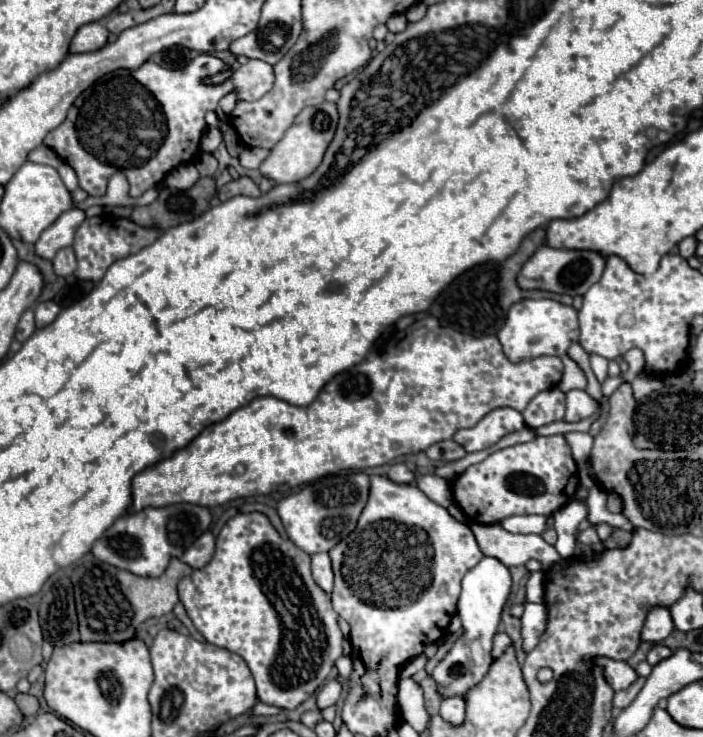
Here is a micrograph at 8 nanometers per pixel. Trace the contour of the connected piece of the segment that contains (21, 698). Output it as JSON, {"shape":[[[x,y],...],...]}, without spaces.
{"shape":[[[18,694],[18,696],[16,696],[16,702],[18,702],[18,706],[22,708],[24,716],[32,716],[32,714],[36,714],[38,708],[40,708],[40,702],[38,702],[34,696],[30,696],[30,694]]]}

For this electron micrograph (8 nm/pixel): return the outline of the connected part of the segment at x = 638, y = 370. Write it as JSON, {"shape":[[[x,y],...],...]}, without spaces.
{"shape":[[[632,348],[624,354],[624,360],[628,362],[628,376],[636,378],[644,372],[644,354],[638,348]]]}

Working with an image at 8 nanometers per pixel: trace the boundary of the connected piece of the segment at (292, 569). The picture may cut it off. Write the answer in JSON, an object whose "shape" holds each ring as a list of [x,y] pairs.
{"shape":[[[250,512],[250,514],[238,514],[234,518],[230,518],[224,528],[220,530],[218,538],[216,538],[216,554],[214,558],[208,562],[206,568],[200,568],[200,570],[194,570],[190,576],[182,578],[178,582],[178,596],[180,596],[180,602],[184,604],[190,620],[194,622],[196,630],[214,646],[220,646],[220,648],[226,648],[238,656],[244,658],[244,662],[248,664],[252,676],[254,676],[254,682],[256,682],[256,696],[260,702],[264,704],[270,704],[270,706],[278,706],[282,710],[294,710],[296,706],[300,706],[304,700],[308,700],[316,690],[318,686],[326,680],[326,676],[330,674],[334,662],[342,656],[342,630],[340,630],[340,624],[338,624],[338,612],[334,610],[328,594],[312,580],[312,574],[310,574],[310,556],[304,552],[304,550],[298,550],[298,546],[294,546],[290,540],[284,540],[276,528],[270,524],[270,520],[260,514],[260,512]]]}

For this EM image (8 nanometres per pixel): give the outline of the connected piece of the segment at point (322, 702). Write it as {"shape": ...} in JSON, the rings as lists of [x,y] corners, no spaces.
{"shape":[[[334,678],[334,680],[328,680],[328,684],[326,684],[326,686],[320,690],[320,694],[318,694],[318,706],[320,706],[320,708],[326,708],[326,706],[338,702],[340,692],[342,692],[342,684],[340,684],[336,678]]]}

